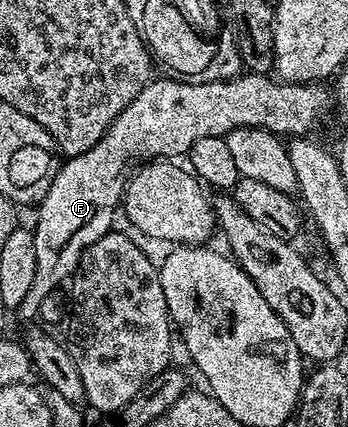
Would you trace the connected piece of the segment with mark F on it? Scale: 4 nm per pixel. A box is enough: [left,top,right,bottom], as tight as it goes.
[16,70,330,320]

